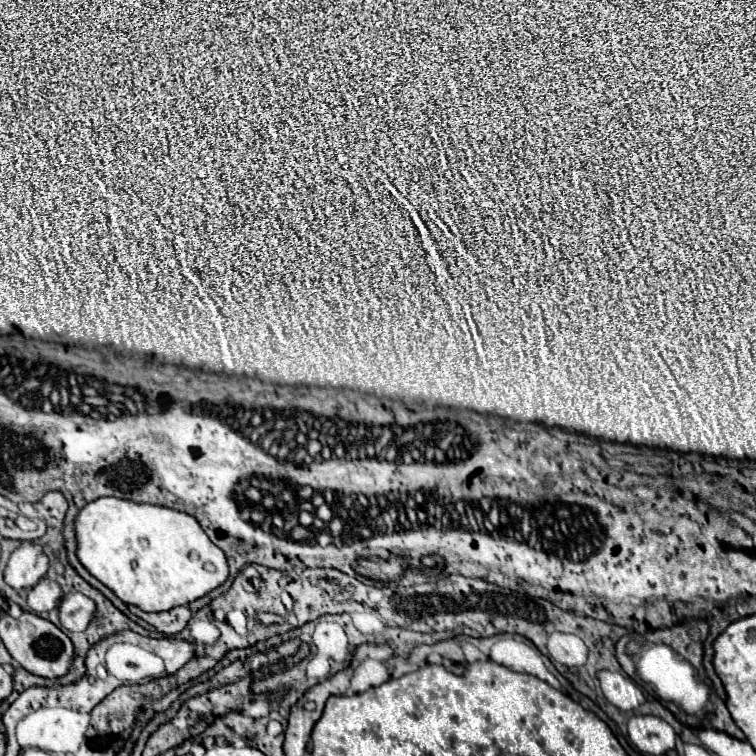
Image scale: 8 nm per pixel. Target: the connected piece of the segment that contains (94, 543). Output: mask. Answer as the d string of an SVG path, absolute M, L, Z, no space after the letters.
M102 496L88 502L74 518L76 530L76 558L80 564L104 586L108 586L124 604L134 604L144 612L166 612L176 606L190 604L210 590L224 584L228 578L228 564L224 552L206 536L198 520L186 512L158 506L138 504L134 500Z

